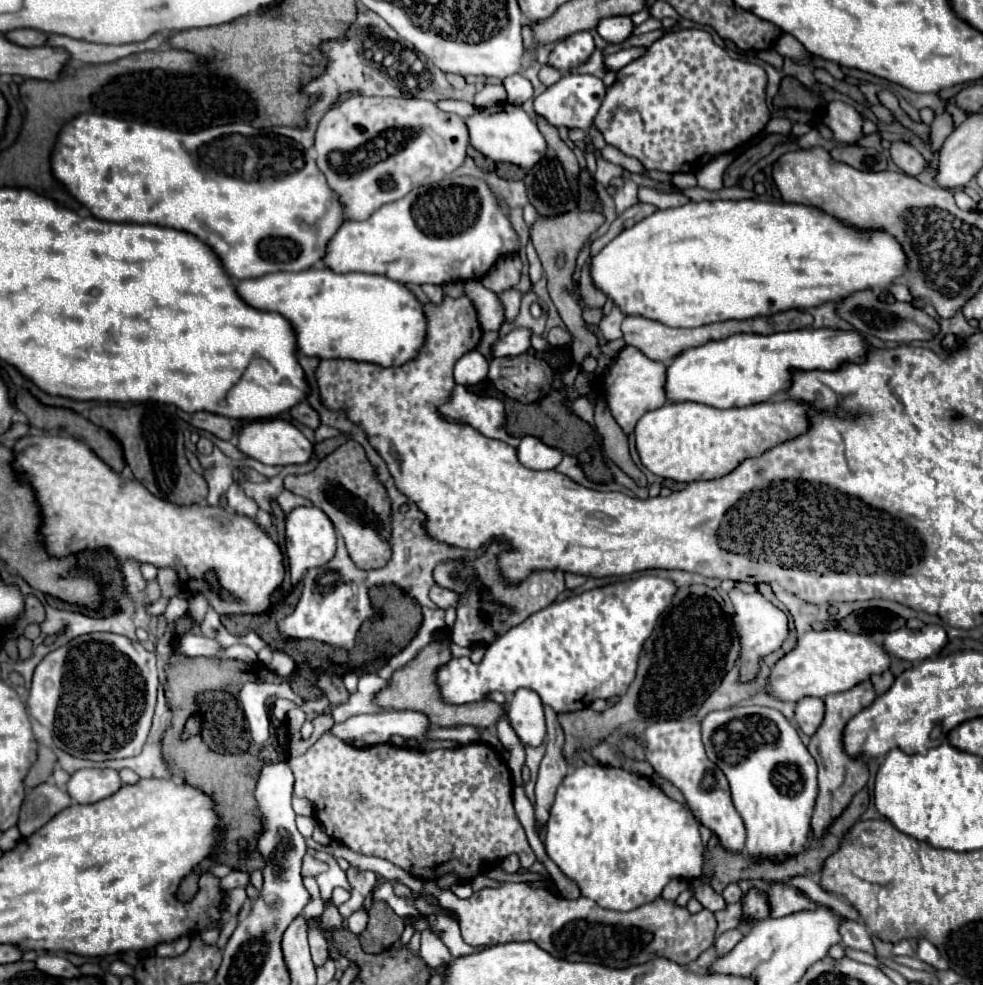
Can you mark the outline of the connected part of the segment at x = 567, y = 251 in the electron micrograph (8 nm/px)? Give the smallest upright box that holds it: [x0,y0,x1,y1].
[530,211,612,373]

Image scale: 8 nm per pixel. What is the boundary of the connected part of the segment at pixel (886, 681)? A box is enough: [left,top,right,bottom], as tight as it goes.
[870,669,894,695]

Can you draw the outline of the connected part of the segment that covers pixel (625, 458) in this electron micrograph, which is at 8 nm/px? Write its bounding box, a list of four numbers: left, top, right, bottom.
[594,399,646,487]

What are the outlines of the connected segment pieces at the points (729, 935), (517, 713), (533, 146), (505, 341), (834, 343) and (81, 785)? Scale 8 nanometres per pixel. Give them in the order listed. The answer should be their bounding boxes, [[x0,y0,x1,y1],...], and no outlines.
[[716,927,744,955],[508,689,546,745],[464,103,546,169],[490,329,530,357],[664,329,868,409],[68,769,122,803]]

